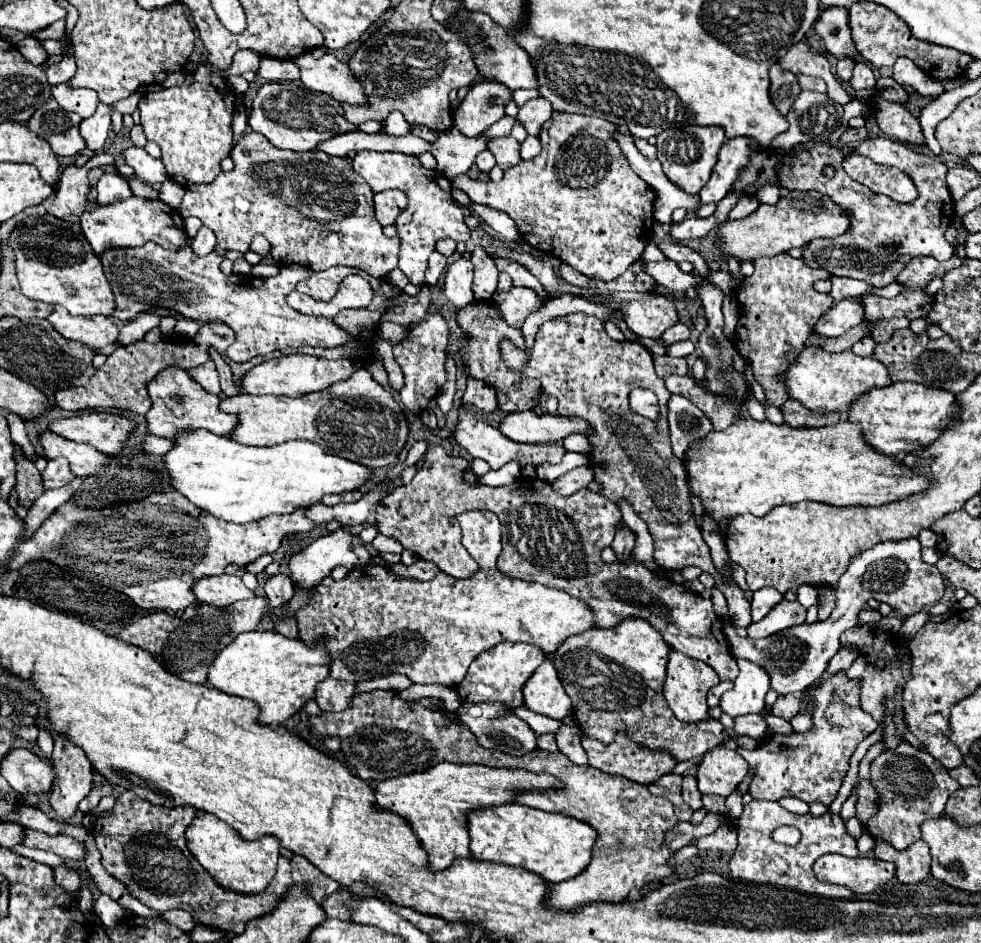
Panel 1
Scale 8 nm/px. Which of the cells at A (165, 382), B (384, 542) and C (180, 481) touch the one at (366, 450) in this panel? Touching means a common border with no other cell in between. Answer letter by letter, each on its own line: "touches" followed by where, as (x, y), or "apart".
A: touches (229, 413)
B: apart
C: touches (306, 440)

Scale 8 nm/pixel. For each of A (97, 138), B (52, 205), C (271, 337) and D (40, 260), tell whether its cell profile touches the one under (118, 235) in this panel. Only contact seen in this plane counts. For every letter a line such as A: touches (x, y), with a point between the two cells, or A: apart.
A: apart
B: touches (82, 213)
C: touches (144, 244)
D: touches (88, 241)

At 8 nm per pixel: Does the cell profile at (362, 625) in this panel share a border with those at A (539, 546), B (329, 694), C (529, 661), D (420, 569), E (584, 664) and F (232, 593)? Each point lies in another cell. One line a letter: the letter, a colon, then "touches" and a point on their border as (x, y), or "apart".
A: touches (524, 579)
B: touches (342, 679)
C: touches (494, 646)
D: touches (411, 577)
E: touches (571, 636)
F: apart

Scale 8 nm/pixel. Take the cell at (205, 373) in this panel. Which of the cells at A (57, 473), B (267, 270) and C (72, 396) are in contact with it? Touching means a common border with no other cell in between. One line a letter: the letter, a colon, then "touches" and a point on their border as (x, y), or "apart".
A: apart
B: apart
C: touches (198, 365)

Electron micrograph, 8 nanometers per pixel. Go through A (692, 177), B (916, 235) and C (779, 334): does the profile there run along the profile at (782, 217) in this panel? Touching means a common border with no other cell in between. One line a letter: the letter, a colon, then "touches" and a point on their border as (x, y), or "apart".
A: apart
B: touches (833, 203)
C: touches (768, 256)

